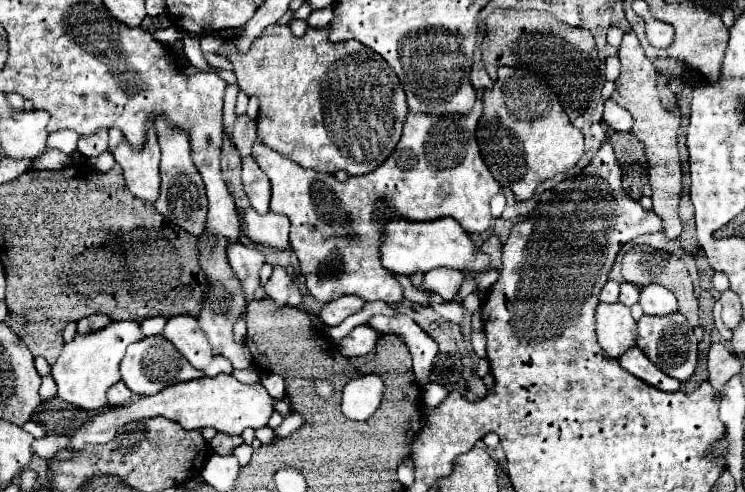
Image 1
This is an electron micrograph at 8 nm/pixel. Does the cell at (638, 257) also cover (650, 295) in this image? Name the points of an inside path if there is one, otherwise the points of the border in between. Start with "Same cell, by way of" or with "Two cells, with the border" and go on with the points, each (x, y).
Two cells, with the border (640, 289), (651, 284), (664, 286), (676, 296), (678, 311)

